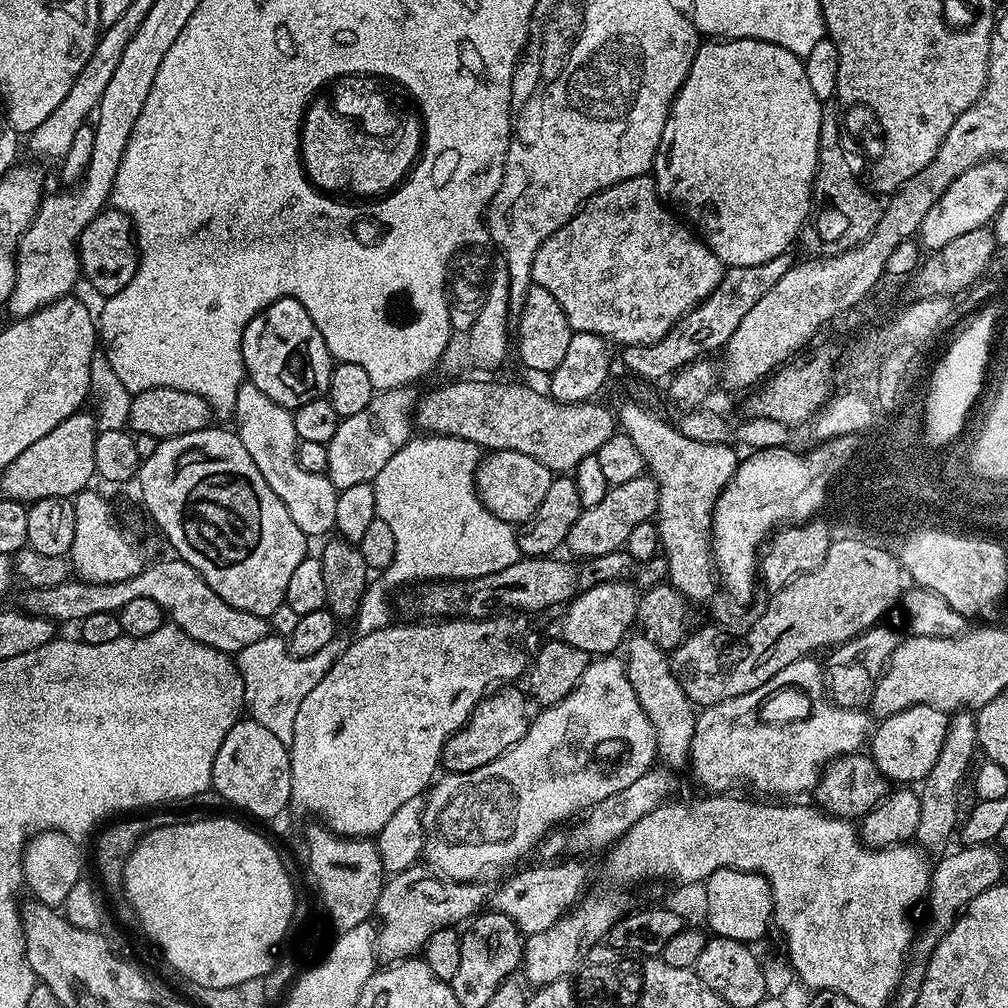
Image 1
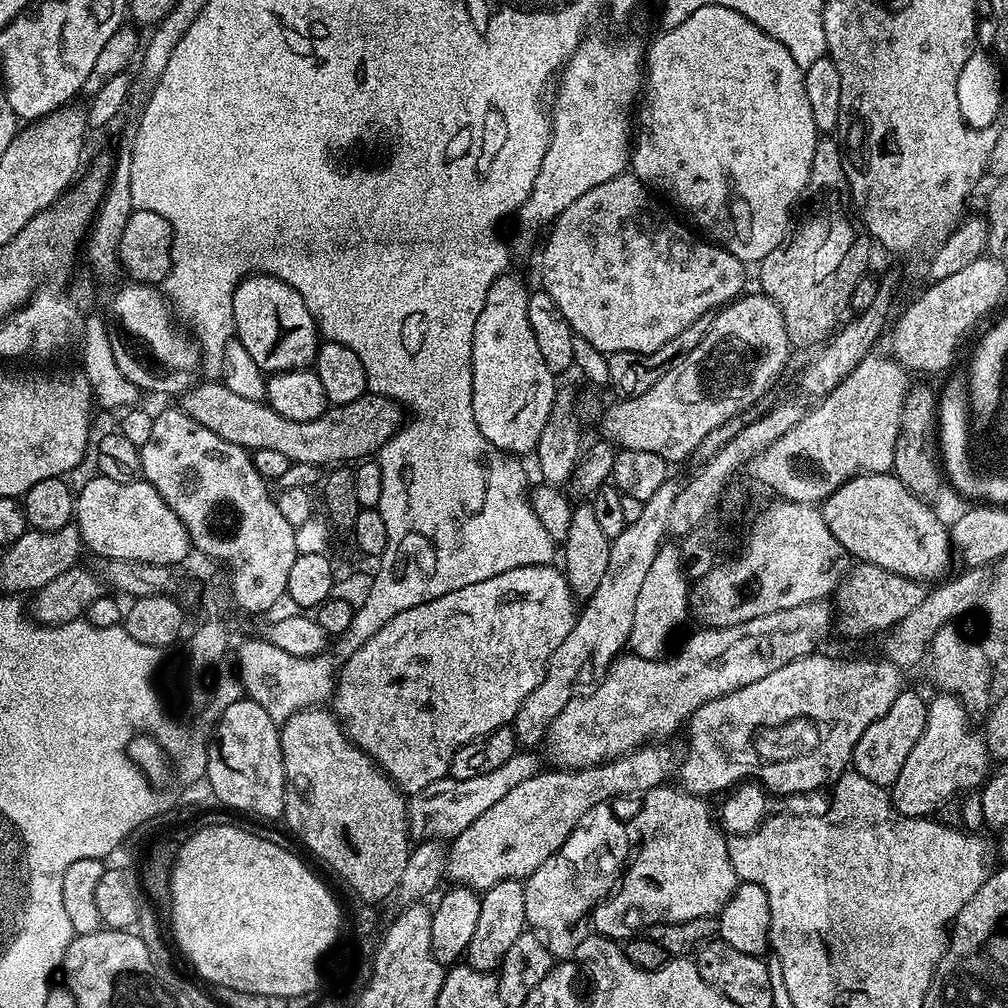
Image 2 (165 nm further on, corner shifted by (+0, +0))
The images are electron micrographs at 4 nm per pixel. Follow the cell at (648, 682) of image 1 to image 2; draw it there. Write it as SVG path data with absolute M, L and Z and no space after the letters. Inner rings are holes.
M665 542L660 545L658 554L654 558L654 563L650 565L650 570L646 570L646 578L642 581L642 590L638 590L638 606L634 606L634 622L630 626L630 638L627 647L631 655L641 656L647 660L659 660L665 655L664 647L668 644L668 639L672 636L672 631L690 616L688 607L688 593L690 591L690 581L684 575L684 565L680 562L680 550L675 543Z

